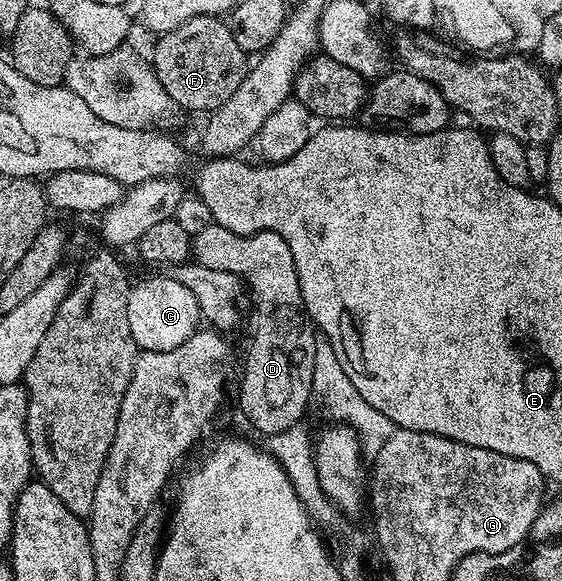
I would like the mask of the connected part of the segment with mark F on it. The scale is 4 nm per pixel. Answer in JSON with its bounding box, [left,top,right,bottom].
[151,17,247,115]

